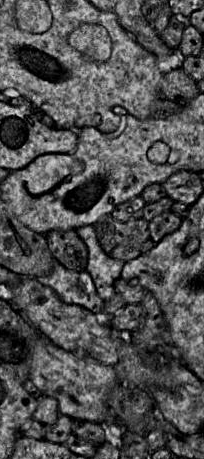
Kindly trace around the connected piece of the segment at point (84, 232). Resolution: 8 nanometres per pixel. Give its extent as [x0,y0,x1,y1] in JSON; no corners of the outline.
[76,225,125,301]

